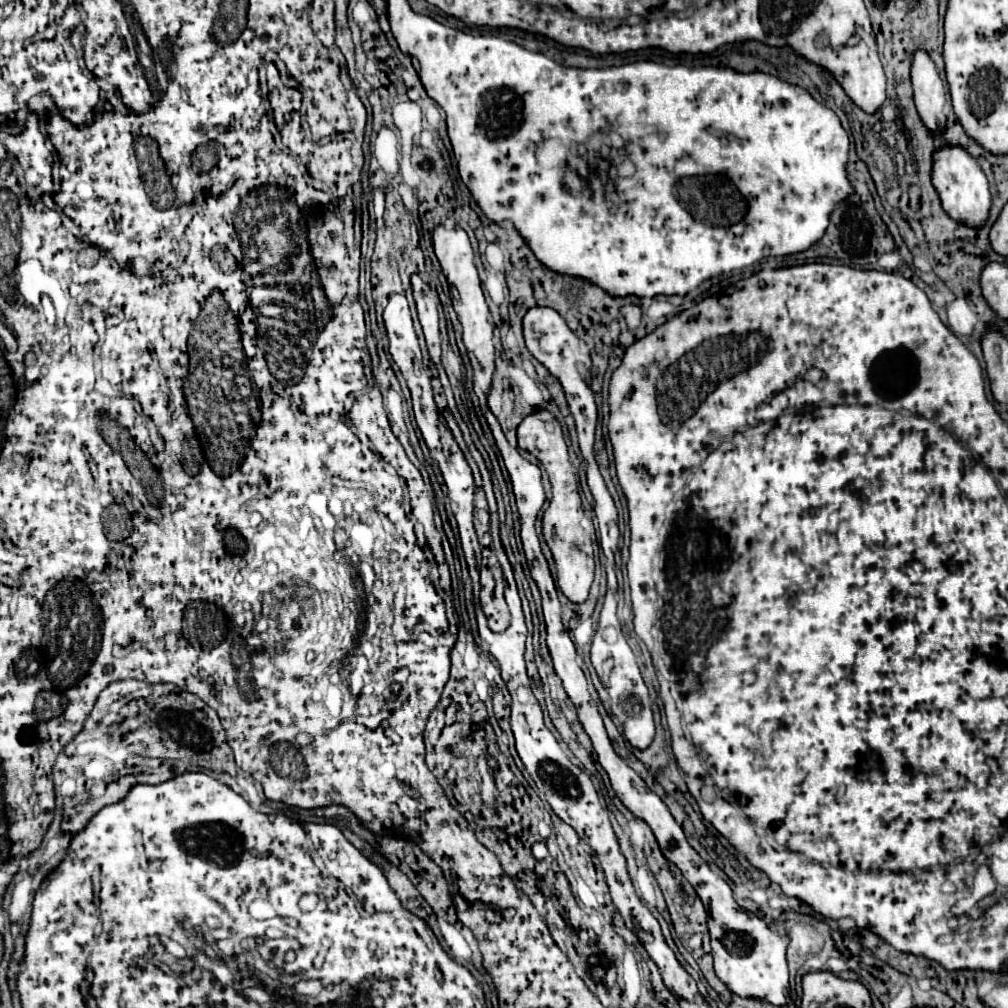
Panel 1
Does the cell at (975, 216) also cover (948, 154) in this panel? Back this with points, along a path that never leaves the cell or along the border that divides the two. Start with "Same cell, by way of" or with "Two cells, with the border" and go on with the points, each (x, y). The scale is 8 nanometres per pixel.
Same cell, by way of (967, 198)

